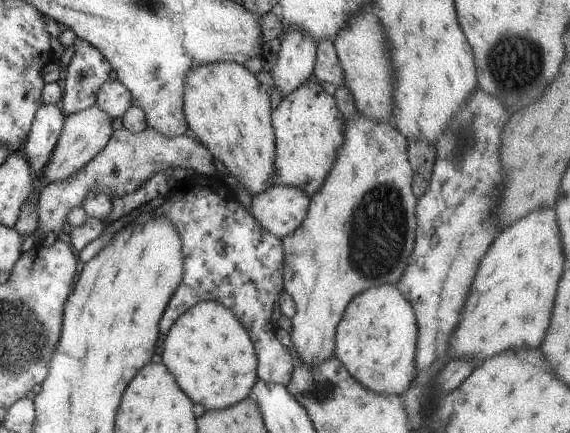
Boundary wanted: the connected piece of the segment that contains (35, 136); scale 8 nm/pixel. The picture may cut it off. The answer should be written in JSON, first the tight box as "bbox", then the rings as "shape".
{"bbox":[22,104,65,204],"shape":[[[43,104],[36,109],[32,119],[28,137],[22,147],[30,165],[30,177],[35,183],[35,187],[28,195],[28,201],[37,204],[39,188],[47,182],[43,180],[44,165],[50,161],[50,155],[58,141],[62,131],[65,116],[56,104]]]}

